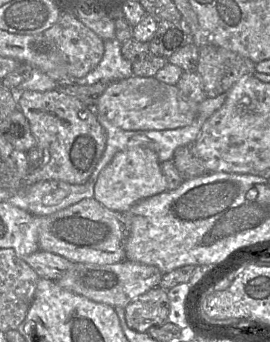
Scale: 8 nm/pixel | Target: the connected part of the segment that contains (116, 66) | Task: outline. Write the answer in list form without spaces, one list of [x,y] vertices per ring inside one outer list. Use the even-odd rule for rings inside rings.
[[[116,38],[104,40],[104,54],[99,64],[82,78],[72,79],[80,85],[93,85],[99,81],[114,82],[133,75],[132,63],[121,53],[122,43]]]

